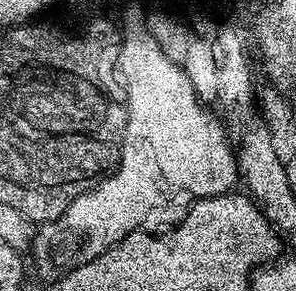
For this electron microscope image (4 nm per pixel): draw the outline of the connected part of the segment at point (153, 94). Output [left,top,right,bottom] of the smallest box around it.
[32,16,239,270]

